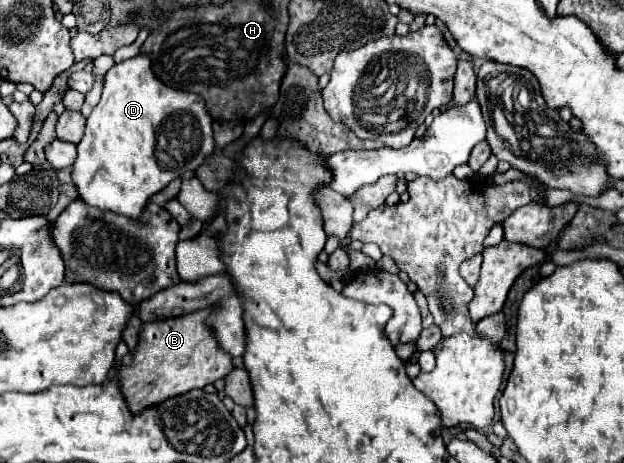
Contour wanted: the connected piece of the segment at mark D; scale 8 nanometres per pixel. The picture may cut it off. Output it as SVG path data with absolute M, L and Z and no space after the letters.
M134 56L114 64L114 68L106 74L102 100L88 116L86 132L78 142L78 158L72 164L72 182L84 204L140 220L150 196L166 188L182 172L196 170L212 152L212 118L204 106L204 100L192 92L168 88L152 74L148 56Z

